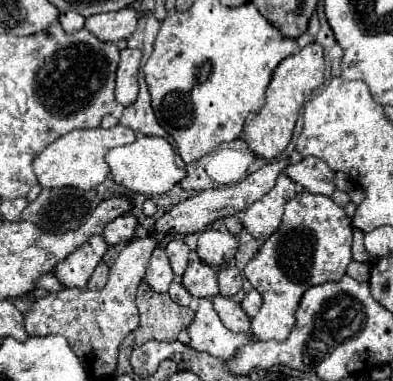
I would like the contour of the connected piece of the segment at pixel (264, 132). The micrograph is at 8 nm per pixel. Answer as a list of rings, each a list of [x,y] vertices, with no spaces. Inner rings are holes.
[[[309,44],[305,48],[301,48],[299,52],[287,56],[273,72],[271,82],[267,86],[267,100],[265,106],[255,112],[249,114],[245,120],[245,128],[243,128],[243,140],[247,142],[247,146],[253,150],[253,154],[257,158],[265,158],[265,160],[273,160],[275,156],[279,156],[285,146],[291,140],[299,110],[305,102],[305,98],[323,86],[323,72],[325,72],[325,62],[323,62],[323,48],[319,44]]]

